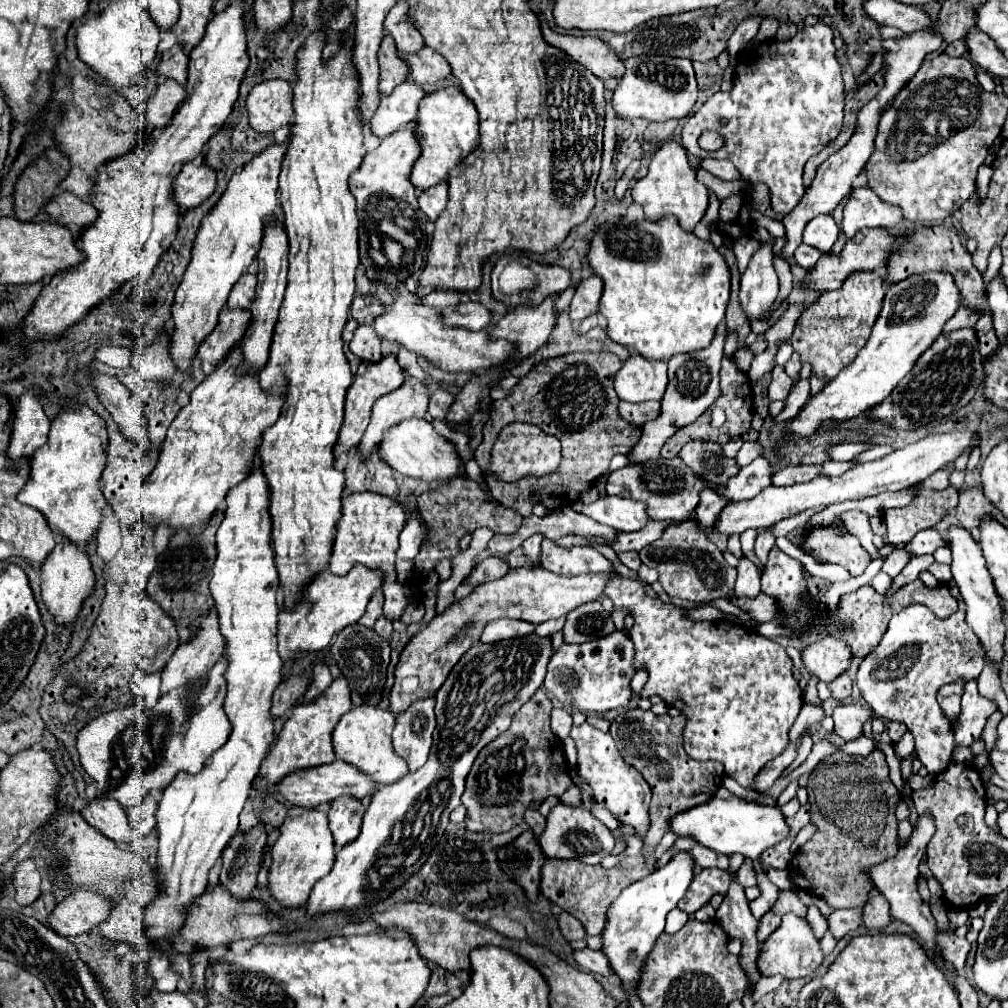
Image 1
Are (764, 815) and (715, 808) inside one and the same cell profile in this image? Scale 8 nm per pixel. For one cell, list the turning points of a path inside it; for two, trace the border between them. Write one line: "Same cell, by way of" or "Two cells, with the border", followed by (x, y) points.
Same cell, by way of (740, 813)

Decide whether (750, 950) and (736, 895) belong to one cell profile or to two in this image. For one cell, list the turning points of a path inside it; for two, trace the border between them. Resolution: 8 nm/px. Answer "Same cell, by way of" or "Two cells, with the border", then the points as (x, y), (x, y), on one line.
Same cell, by way of (743, 909)

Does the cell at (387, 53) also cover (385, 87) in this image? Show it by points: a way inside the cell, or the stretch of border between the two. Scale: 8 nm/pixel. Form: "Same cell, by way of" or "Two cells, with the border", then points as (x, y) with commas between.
Same cell, by way of (391, 56), (386, 86)

